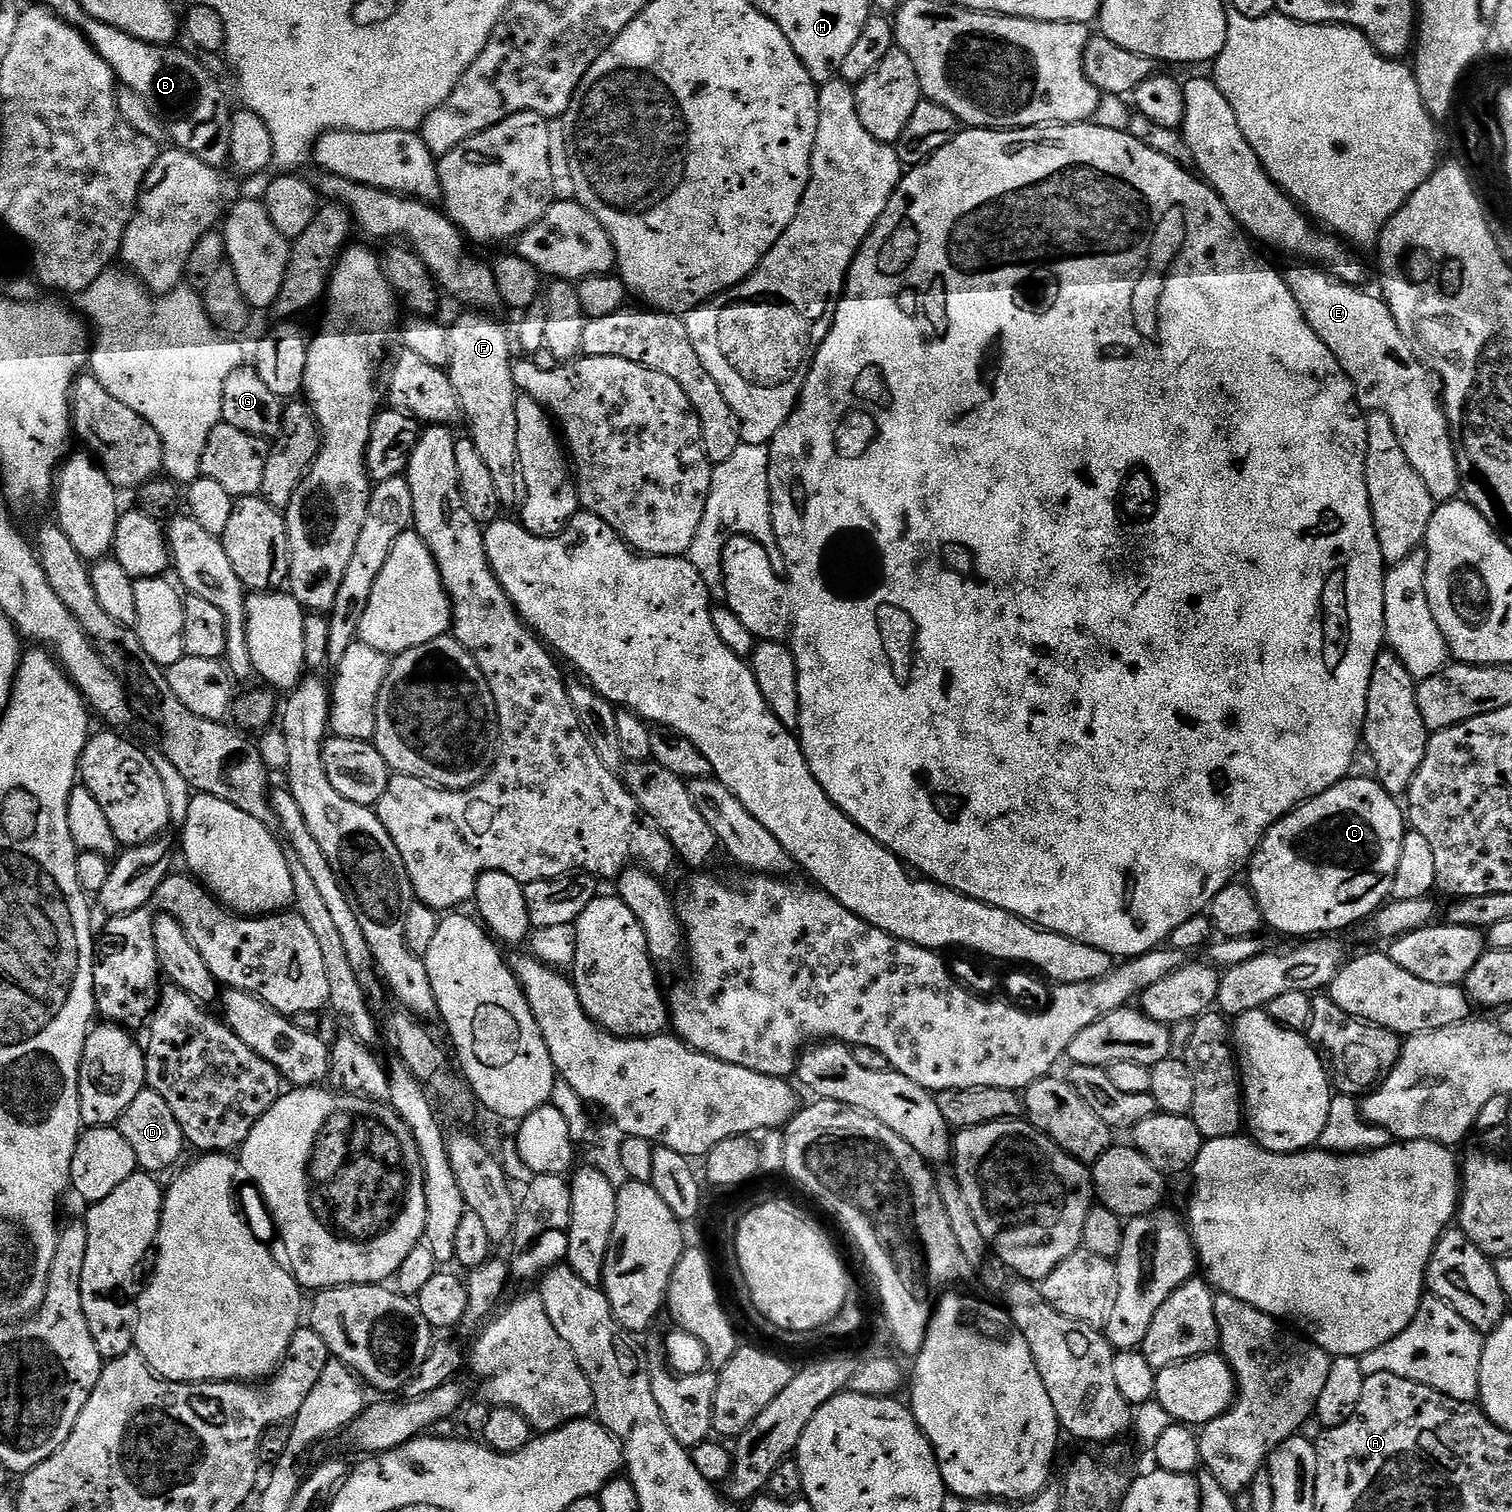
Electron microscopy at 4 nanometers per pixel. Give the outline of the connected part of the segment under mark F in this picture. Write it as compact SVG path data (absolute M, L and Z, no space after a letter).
M488 314L460 316L448 328L450 358L448 380L454 386L463 419L468 420L470 438L478 446L478 454L486 458L486 466L494 477L501 505L515 505L518 500L520 459L518 458L518 391L511 377L514 352L508 349L508 332Z

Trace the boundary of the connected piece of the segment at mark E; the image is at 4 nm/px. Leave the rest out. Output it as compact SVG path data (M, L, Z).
M1300 266L1283 273L1288 289L1294 294L1294 302L1302 310L1306 322L1318 334L1322 342L1338 358L1342 370L1350 378L1356 391L1356 400L1361 409L1381 412L1390 418L1394 426L1394 434L1398 434L1398 443L1406 453L1410 466L1418 470L1418 478L1426 482L1426 490L1430 490L1433 500L1447 502L1461 495L1460 471L1456 461L1456 451L1452 448L1452 430L1448 426L1448 418L1444 414L1442 392L1438 387L1435 375L1410 350L1410 346L1402 338L1398 330L1398 322L1394 322L1394 314L1390 314L1388 303L1379 295L1371 296L1363 292L1363 287L1355 284L1344 284L1335 276L1316 266Z

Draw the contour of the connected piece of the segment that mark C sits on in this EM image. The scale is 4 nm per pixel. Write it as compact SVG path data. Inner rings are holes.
M1345 778L1340 783L1335 784L1330 790L1318 794L1312 800L1307 800L1305 804L1299 804L1293 812L1286 813L1278 823L1270 826L1264 833L1260 844L1256 847L1256 852L1246 865L1246 883L1252 889L1254 898L1260 907L1260 918L1265 925L1268 924L1276 932L1281 932L1284 936L1296 936L1292 938L1316 938L1321 934L1336 934L1339 928L1348 928L1351 924L1356 924L1359 920L1367 921L1377 908L1381 907L1389 899L1392 891L1392 875L1396 873L1398 858L1401 854L1402 838L1406 831L1406 812L1398 805L1397 797L1391 796L1383 786L1375 779L1352 780Z

